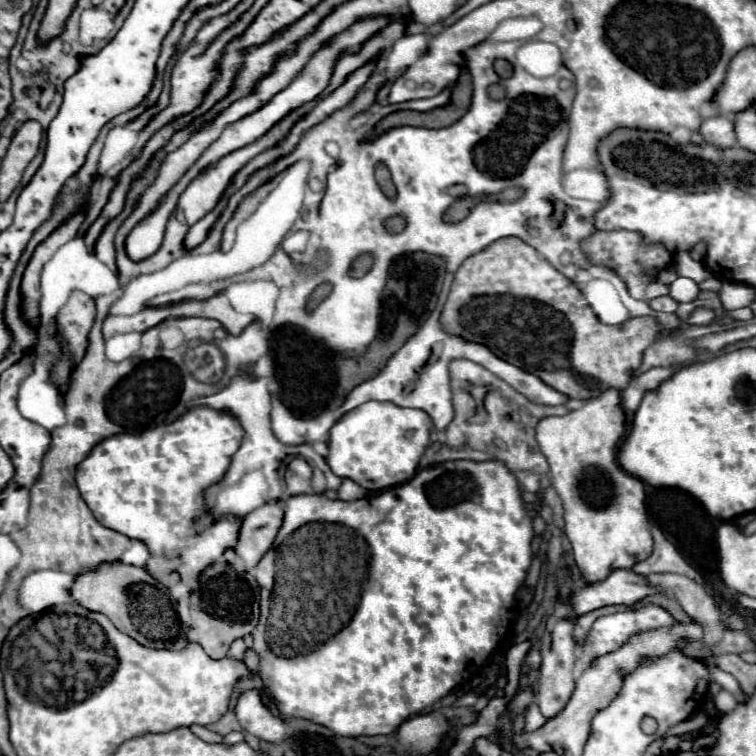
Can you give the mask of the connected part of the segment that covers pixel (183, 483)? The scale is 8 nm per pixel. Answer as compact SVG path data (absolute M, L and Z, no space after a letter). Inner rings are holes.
M191 408L173 424L163 424L151 428L139 436L115 434L101 440L91 454L77 466L77 488L87 502L95 518L129 538L143 540L151 550L151 560L147 570L151 574L163 574L177 570L183 578L191 574L201 574L211 562L215 562L227 548L233 548L239 536L241 518L217 518L209 528L195 530L195 522L207 514L203 502L203 488L219 482L229 468L231 456L237 452L243 438L243 428L239 422L225 412L211 408Z

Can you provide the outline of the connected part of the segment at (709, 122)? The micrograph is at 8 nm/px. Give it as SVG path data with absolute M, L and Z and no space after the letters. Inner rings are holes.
M729 116L703 120L699 132L707 144L713 144L717 148L733 148L737 144L737 136L733 134L733 120Z

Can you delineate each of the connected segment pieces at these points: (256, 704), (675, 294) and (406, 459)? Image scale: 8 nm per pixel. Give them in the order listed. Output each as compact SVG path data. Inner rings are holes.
M247 690L235 706L235 714L245 732L257 736L265 742L283 742L285 740L285 722L275 718L261 702L259 690Z
M679 276L675 282L669 284L669 296L677 302L693 302L697 294L699 294L699 286L691 278Z
M365 402L347 412L329 436L327 464L341 478L351 478L365 490L383 490L403 484L417 472L419 460L429 444L429 430L433 422L427 412L415 408L401 408L393 402Z

